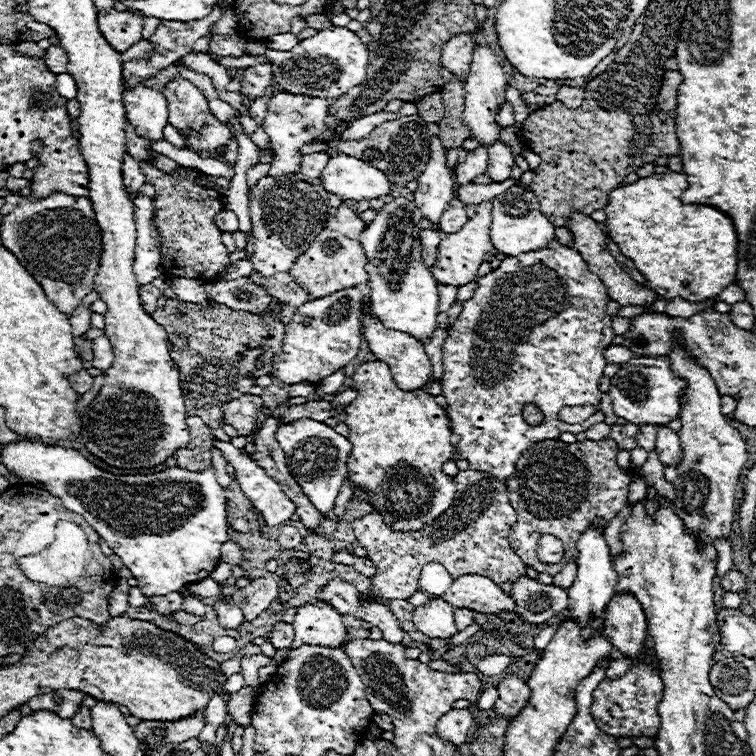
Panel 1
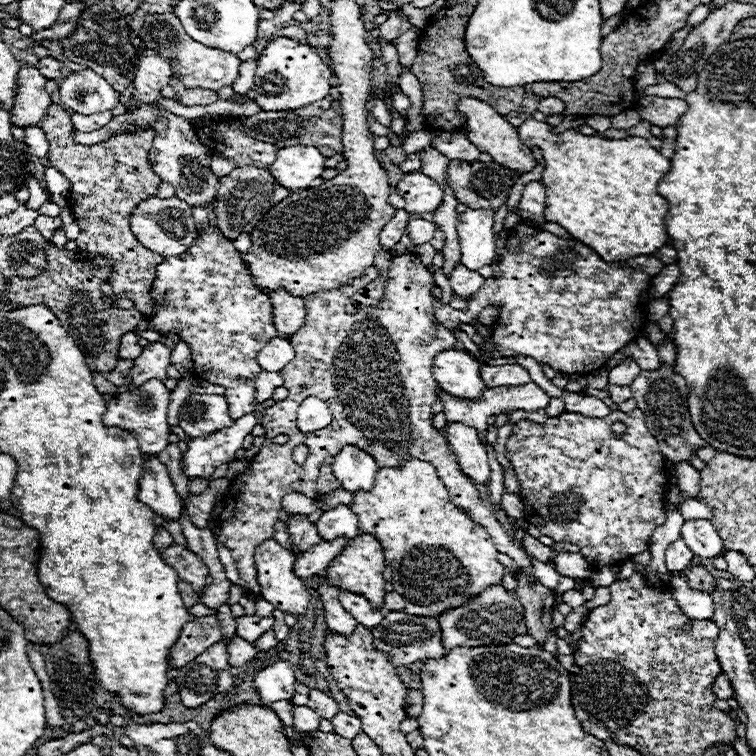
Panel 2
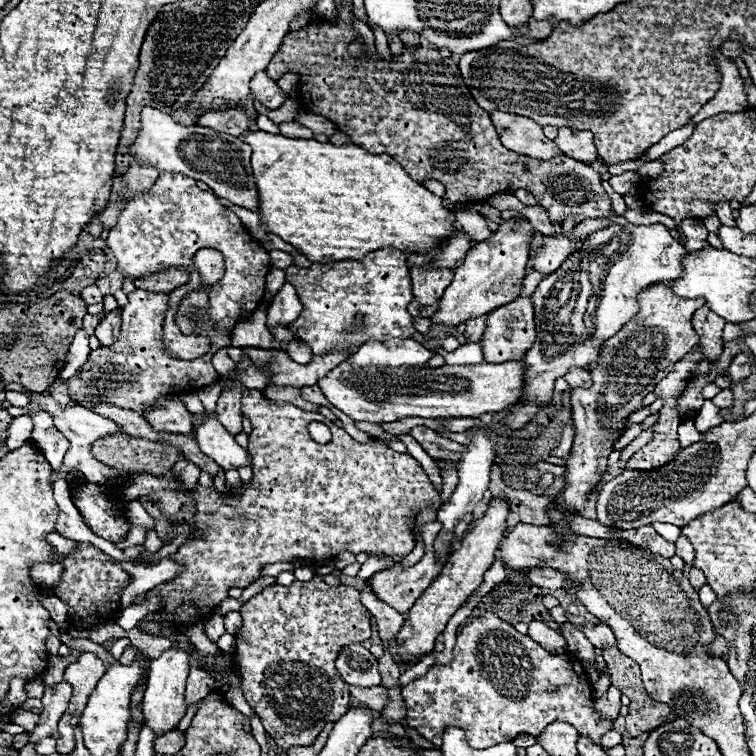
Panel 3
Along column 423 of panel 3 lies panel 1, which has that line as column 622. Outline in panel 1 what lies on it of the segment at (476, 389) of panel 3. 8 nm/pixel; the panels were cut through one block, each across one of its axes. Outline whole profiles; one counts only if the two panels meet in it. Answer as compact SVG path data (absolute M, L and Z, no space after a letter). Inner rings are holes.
M641 356L630 359L610 378L610 398L614 414L632 424L668 424L680 418L680 392L686 388L686 380L674 376L668 360L660 356Z

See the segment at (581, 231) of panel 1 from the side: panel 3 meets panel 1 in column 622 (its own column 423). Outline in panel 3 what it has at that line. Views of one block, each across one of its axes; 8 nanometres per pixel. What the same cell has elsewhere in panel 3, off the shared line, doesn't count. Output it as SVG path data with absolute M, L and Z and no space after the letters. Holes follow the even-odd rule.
M412 268L410 270L412 284L414 284L414 300L420 306L432 306L436 304L444 290L450 286L454 272L452 270L424 270L424 268Z

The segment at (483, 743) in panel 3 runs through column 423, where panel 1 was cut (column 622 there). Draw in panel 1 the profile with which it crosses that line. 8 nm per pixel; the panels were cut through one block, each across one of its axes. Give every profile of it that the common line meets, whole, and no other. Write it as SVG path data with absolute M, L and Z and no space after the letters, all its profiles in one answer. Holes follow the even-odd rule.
M634 664L622 678L618 680L602 680L598 688L594 690L594 702L592 702L592 718L596 720L598 728L610 736L624 736L624 738L638 738L648 736L654 738L660 726L658 718L658 702L662 700L664 686L657 668Z

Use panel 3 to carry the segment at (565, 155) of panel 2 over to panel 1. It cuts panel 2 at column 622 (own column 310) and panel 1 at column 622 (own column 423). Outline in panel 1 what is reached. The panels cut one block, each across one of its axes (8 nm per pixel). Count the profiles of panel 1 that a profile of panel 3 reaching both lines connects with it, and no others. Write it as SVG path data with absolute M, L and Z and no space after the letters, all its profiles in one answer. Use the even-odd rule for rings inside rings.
M682 172L654 174L648 178L638 178L634 184L618 186L610 192L606 214L606 232L616 240L624 256L628 256L636 268L644 274L648 286L664 298L684 298L688 302L702 302L706 298L718 296L726 286L734 284L736 278L736 230L728 216L720 210L700 204L682 204L680 194L688 188L686 176Z

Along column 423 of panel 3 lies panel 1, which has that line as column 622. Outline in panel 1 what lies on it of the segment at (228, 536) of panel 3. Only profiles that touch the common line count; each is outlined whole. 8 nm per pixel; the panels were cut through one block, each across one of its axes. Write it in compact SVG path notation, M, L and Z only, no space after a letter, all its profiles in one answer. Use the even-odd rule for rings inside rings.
M604 438L598 442L586 440L586 442L574 442L574 444L564 444L560 440L542 440L542 442L532 444L532 448L528 448L524 456L520 456L516 464L516 472L506 480L506 488L508 488L510 504L518 510L518 520L512 526L508 540L514 552L524 560L524 564L534 568L536 572L548 572L550 576L556 576L568 562L576 562L578 558L576 542L592 526L596 518L612 520L619 512L622 512L622 508L628 504L632 472L622 470L618 466L616 452L618 452L618 444L612 438ZM544 534L552 534L564 544L564 556L558 564L544 564L538 560L536 548L538 548L540 536Z

